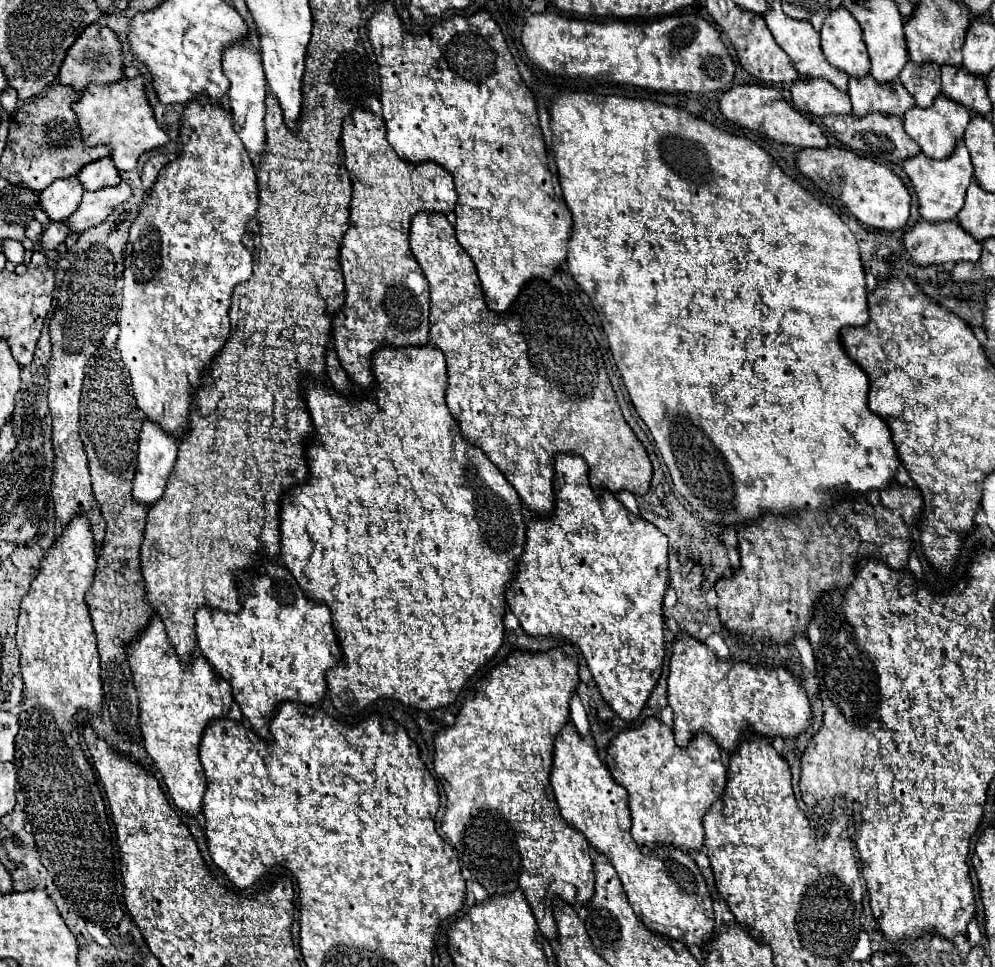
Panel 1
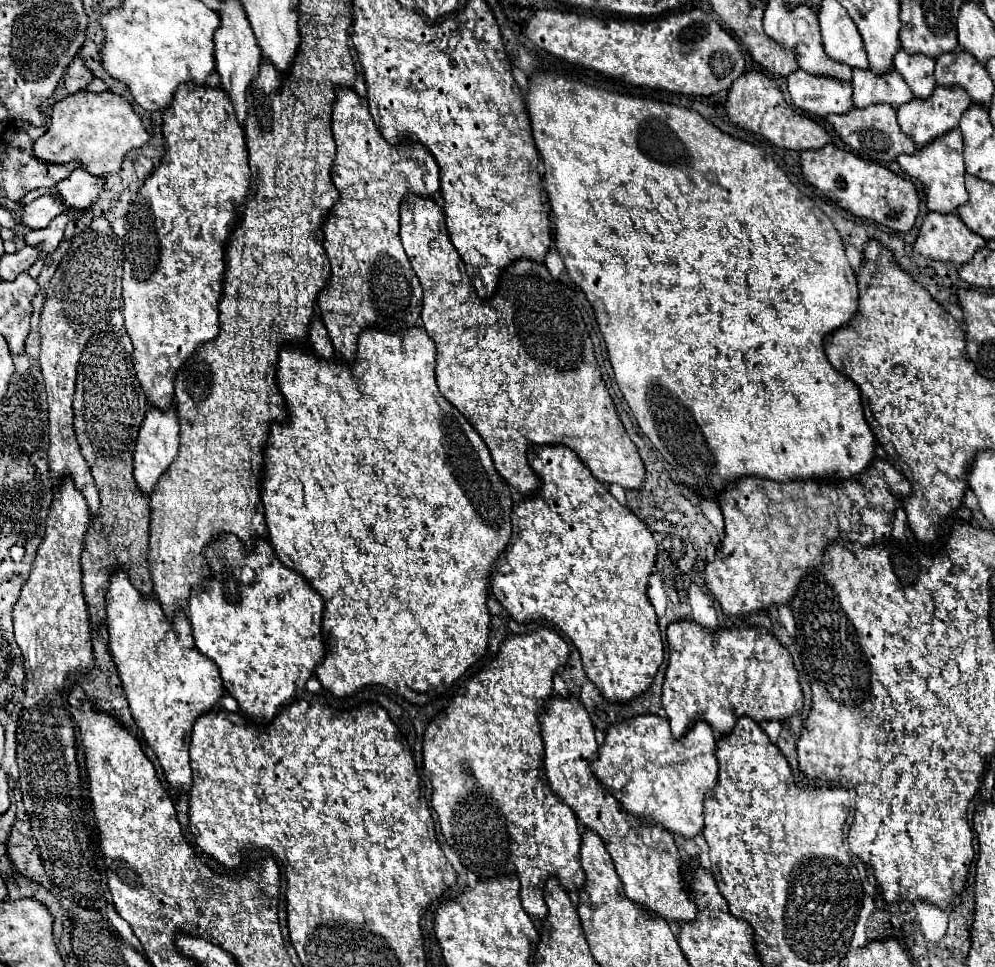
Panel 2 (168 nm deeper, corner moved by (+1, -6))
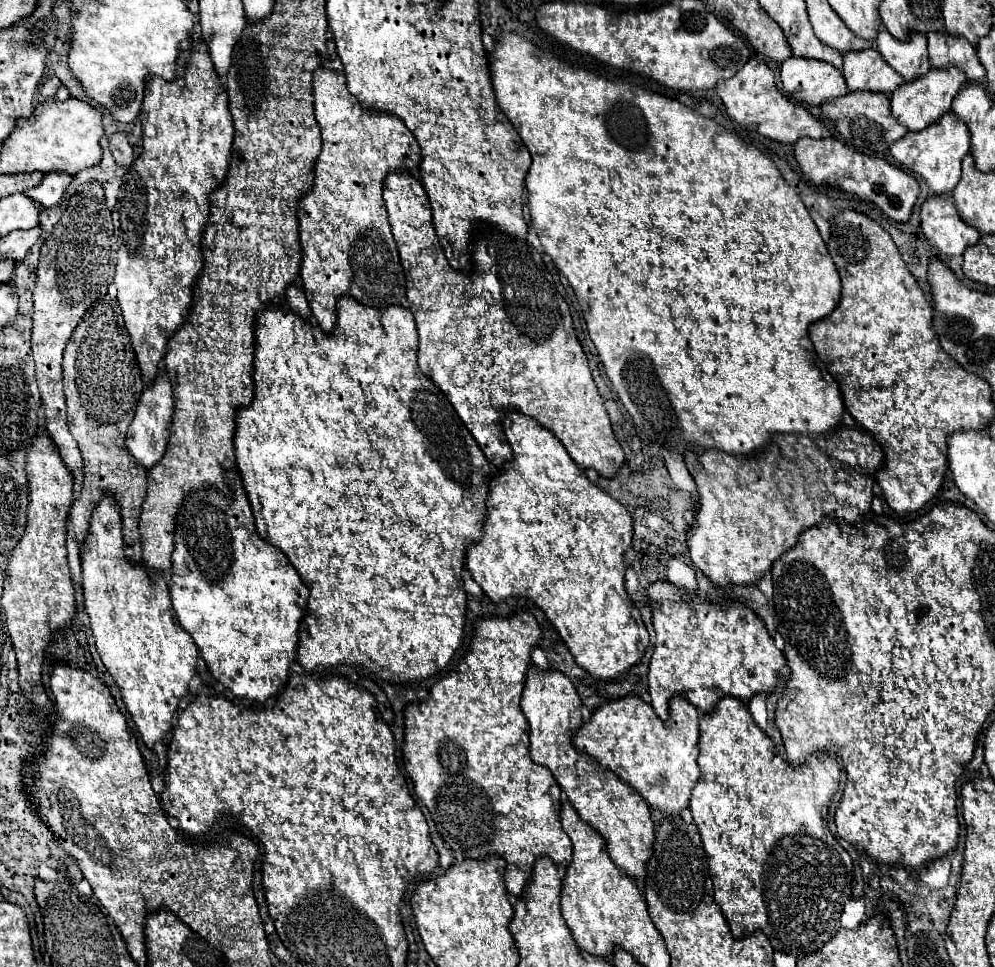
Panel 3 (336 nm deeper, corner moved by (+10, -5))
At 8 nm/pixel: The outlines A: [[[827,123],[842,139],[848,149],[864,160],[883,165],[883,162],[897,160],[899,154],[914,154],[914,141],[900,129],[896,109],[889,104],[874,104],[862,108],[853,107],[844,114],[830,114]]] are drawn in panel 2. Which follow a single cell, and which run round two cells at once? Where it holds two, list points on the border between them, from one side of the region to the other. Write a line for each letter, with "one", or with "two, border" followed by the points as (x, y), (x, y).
A: one

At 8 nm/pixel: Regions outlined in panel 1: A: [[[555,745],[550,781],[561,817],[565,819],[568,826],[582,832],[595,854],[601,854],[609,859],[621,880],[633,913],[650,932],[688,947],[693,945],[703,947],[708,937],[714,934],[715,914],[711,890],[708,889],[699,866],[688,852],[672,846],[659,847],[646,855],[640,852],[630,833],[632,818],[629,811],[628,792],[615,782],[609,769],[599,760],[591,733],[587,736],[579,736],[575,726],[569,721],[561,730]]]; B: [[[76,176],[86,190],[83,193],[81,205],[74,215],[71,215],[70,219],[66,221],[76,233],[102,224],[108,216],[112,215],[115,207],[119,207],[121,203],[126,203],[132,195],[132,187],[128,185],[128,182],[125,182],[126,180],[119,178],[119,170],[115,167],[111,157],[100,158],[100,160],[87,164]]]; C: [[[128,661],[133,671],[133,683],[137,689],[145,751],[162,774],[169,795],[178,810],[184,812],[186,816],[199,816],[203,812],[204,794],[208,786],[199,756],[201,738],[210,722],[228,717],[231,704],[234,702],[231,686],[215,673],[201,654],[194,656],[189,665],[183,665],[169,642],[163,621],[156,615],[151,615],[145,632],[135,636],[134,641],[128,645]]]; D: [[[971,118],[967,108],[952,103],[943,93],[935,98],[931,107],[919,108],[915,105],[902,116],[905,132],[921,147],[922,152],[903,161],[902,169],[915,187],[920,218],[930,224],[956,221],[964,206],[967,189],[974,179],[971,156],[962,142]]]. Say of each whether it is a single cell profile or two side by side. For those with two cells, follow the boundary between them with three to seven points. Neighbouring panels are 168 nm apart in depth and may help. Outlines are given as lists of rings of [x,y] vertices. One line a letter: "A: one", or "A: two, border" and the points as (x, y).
A: one
B: two, border (121, 181), (115, 185), (86, 191)
C: one
D: two, border (961, 141), (956, 144), (954, 152), (942, 159), (922, 154)

